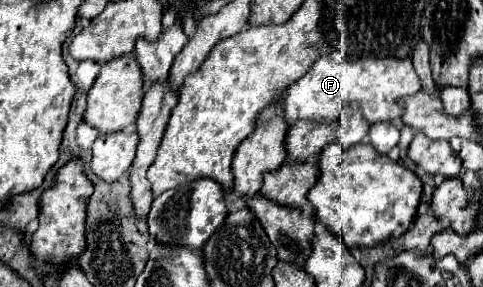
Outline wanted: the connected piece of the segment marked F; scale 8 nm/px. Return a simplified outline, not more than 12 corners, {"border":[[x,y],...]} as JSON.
{"border":[[331,52],[289,86],[285,122],[397,120],[421,90],[411,56]]}

